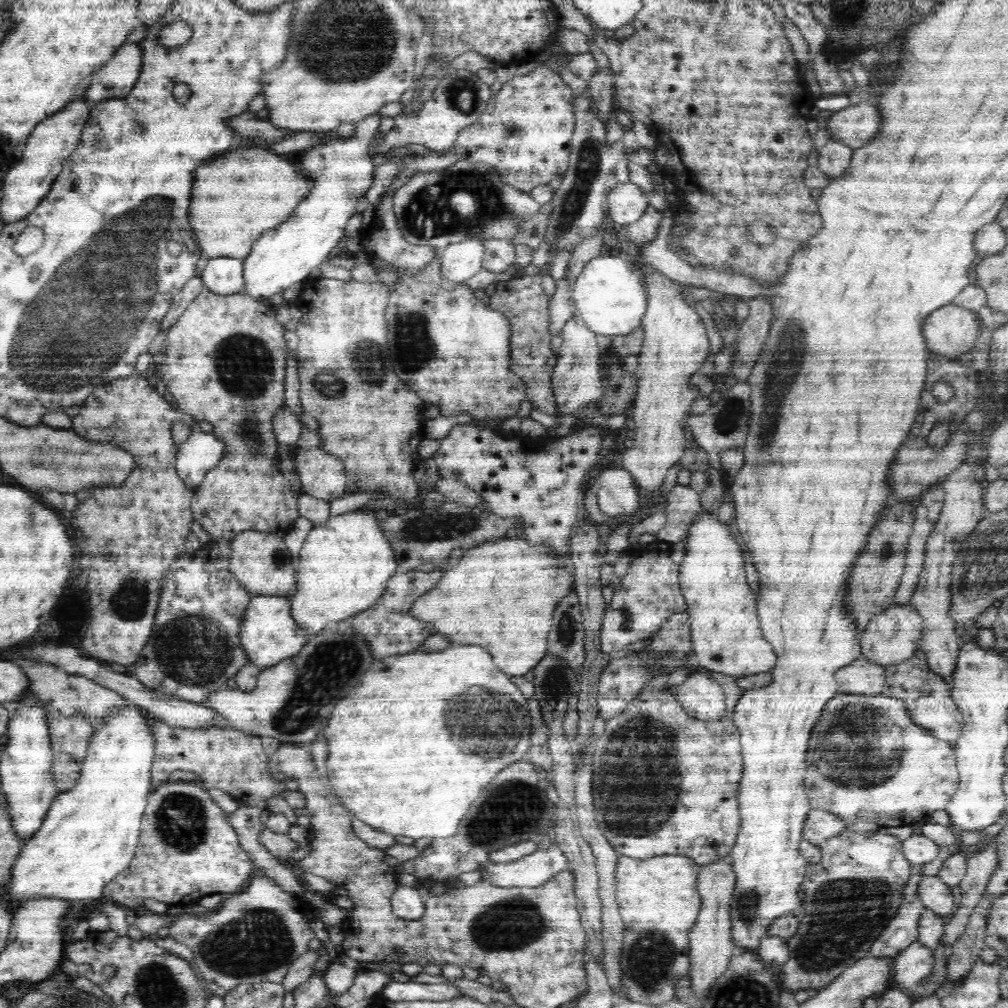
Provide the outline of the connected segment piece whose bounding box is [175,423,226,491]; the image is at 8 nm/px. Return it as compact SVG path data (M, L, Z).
M200 425L191 426L190 436L178 447L175 469L191 491L196 490L206 473L224 458L226 445L210 432L202 432Z

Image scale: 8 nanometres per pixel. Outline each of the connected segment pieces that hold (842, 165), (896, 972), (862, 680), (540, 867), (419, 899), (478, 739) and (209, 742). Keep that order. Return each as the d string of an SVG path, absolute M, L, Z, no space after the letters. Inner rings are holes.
M829 139L822 147L818 148L818 169L830 180L842 176L850 168L853 149L841 142Z
M916 940L910 943L894 960L892 972L898 990L911 990L932 972L933 950Z
M866 658L842 667L835 674L840 693L879 695L885 683L882 665L873 664Z
M552 844L548 848L536 849L532 854L519 858L512 862L490 864L481 870L481 880L488 881L500 887L537 887L548 882L552 876L562 871L570 870L570 861L566 859L566 855L562 853L560 847Z
M400 883L392 891L392 913L398 918L416 920L424 914L423 890Z
M454 644L440 652L416 650L376 660L348 698L338 702L324 730L328 742L325 765L334 799L352 810L357 819L394 836L433 839L456 834L470 804L482 794L482 788L500 770L518 762L530 750L532 715L528 712L528 698L524 698L510 678L512 675L496 668L492 656L482 646ZM508 700L512 700L514 732L506 732Z
M151 718L151 732L156 739L154 744L154 762L151 766L151 781L154 788L166 782L171 772L176 770L189 770L197 774L197 781L204 789L219 788L224 793L231 795L240 806L266 807L266 800L278 794L277 784L273 781L272 775L267 770L267 754L265 753L262 741L256 735L249 735L234 728L178 728L168 726L159 718Z

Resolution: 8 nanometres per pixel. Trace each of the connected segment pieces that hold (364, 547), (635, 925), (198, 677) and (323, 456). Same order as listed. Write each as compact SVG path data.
M364 507L348 514L332 515L324 525L315 526L299 553L297 586L290 594L290 613L300 627L306 627L312 636L320 634L327 624L345 620L369 609L384 594L388 582L397 573L397 558L389 539L379 528L376 510Z
M665 854L645 859L619 855L615 881L619 911L625 932L620 956L622 991L628 1001L659 1007L675 999L677 982L689 971L689 932L702 908L698 892L698 864L682 854Z
M214 540L194 554L184 551L169 566L159 596L153 631L140 658L135 662L134 673L143 685L166 696L202 703L208 694L227 688L227 680L235 678L238 670L249 663L240 644L240 628L246 606L254 595L230 573L230 552L229 540Z
M321 446L309 450L296 449L296 473L298 473L300 490L303 494L329 502L344 497L349 481L346 469L344 469L344 463L340 462L340 459L334 455L324 451Z

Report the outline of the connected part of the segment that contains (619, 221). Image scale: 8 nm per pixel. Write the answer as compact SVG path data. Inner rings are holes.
M632 182L618 183L607 194L605 210L619 229L636 222L644 214L649 199L650 195L644 193L642 187Z

